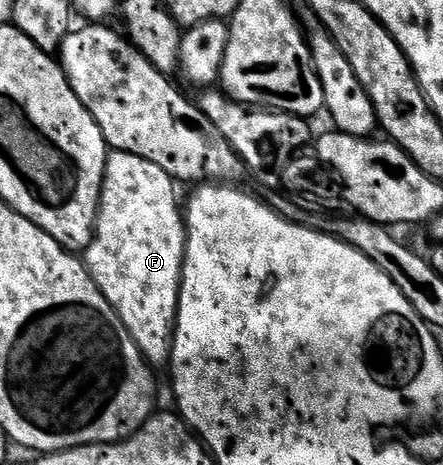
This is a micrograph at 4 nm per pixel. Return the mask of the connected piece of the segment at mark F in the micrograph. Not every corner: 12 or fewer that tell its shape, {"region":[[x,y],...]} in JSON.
{"region":[[105,157],[85,266],[150,366],[185,261],[178,185]]}

